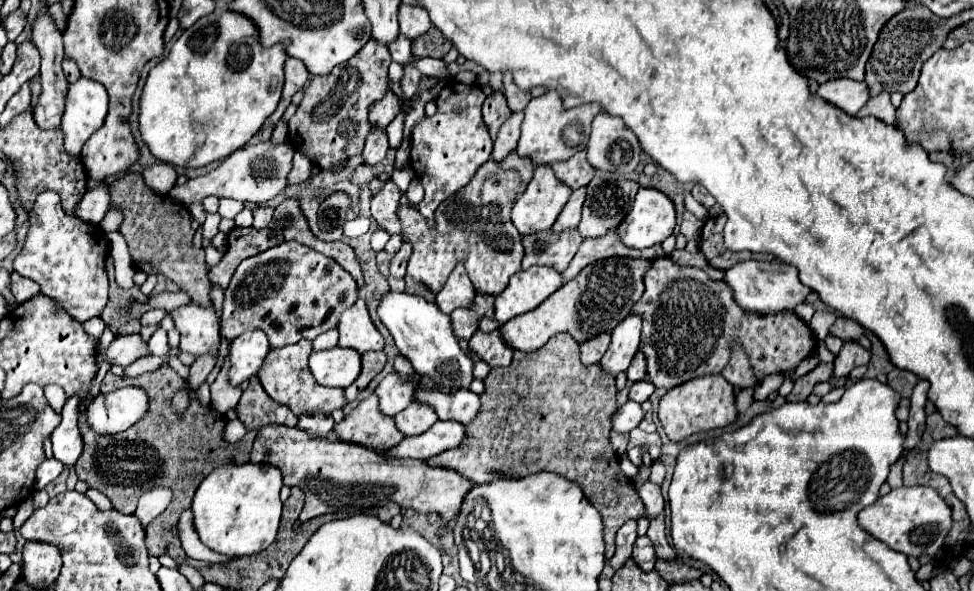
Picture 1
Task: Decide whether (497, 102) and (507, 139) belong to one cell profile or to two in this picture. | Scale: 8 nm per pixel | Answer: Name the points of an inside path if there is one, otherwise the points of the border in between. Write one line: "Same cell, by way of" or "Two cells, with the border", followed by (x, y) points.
Two cells, with the border (493, 140), (497, 139), (500, 127), (502, 127), (502, 125), (508, 120), (508, 117), (512, 115), (513, 112)

